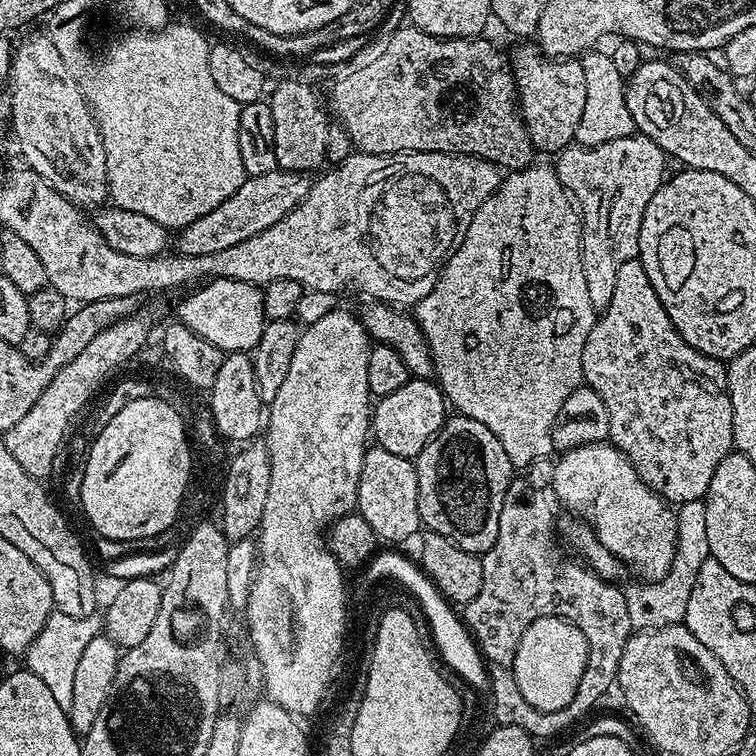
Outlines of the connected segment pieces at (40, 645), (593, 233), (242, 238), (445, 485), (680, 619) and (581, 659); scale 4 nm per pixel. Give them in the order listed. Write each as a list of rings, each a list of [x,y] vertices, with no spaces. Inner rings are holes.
[[[53,611],[48,616],[46,626],[38,634],[38,638],[29,646],[24,654],[27,660],[27,669],[38,675],[42,682],[50,689],[50,694],[57,701],[58,706],[67,711],[70,708],[71,699],[74,694],[74,675],[82,653],[86,645],[92,642],[103,629],[103,619],[99,613],[92,613],[88,616],[76,616],[62,614]]]
[[[633,134],[593,148],[561,148],[555,160],[556,177],[580,214],[582,278],[586,278],[590,306],[602,310],[614,294],[618,269],[640,255],[642,214],[666,179],[666,157],[649,136]]]
[[[277,170],[270,174],[261,176],[250,176],[244,179],[242,186],[222,202],[222,206],[216,206],[210,214],[204,214],[198,218],[198,222],[190,222],[190,226],[179,229],[181,256],[201,256],[202,254],[214,254],[218,250],[226,250],[230,246],[238,246],[238,242],[246,242],[246,238],[254,238],[254,234],[262,234],[262,230],[267,230],[269,226],[274,226],[274,222],[282,222],[290,210],[294,210],[306,198],[306,194],[312,189],[313,177],[302,172],[285,172]]]
[[[452,414],[445,419],[438,434],[422,446],[414,461],[418,474],[418,514],[420,523],[427,531],[442,534],[442,538],[450,538],[462,550],[483,554],[494,546],[494,538],[498,538],[498,514],[502,514],[502,502],[506,498],[506,490],[514,479],[514,465],[502,450],[502,442],[482,426],[482,422],[474,422],[474,418]]]
[[[680,510],[676,512],[676,553],[670,570],[661,580],[636,582],[623,589],[626,598],[626,614],[629,625],[636,630],[665,628],[667,624],[682,624],[686,618],[686,605],[690,603],[690,594],[694,591],[694,581],[698,579],[698,570],[702,562],[710,559],[710,542],[706,538],[706,514],[703,510]]]
[[[561,615],[543,616],[526,628],[515,650],[512,673],[522,698],[544,713],[562,710],[573,701],[589,667],[590,646],[587,633]]]

